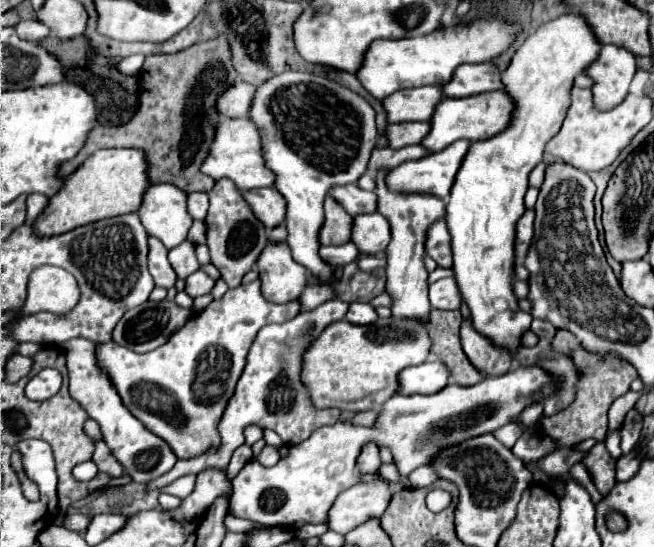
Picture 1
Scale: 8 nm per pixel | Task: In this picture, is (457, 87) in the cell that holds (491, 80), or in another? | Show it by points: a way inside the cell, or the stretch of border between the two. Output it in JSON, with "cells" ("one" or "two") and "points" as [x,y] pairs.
{"cells":"one","points":[[467,91]]}

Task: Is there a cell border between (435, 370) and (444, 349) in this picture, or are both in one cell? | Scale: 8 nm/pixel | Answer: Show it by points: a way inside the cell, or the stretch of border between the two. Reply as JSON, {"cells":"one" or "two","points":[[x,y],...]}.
{"cells":"two","points":[[432,356],[436,357],[439,361],[441,361],[441,363],[444,363],[448,367],[450,382]]}

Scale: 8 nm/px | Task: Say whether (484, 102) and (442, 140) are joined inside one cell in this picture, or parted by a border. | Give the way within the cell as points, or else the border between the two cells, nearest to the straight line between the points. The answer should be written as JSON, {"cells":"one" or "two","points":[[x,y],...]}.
{"cells":"one","points":[[448,134]]}

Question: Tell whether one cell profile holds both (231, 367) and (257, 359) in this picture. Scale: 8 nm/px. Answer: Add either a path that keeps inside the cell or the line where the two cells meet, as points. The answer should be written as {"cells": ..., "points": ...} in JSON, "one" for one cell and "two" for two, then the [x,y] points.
{"cells":"two","points":[[219,421],[228,400],[235,392],[236,384],[241,378],[243,369],[246,367],[246,358],[257,333],[265,325],[281,324],[293,318]]}

